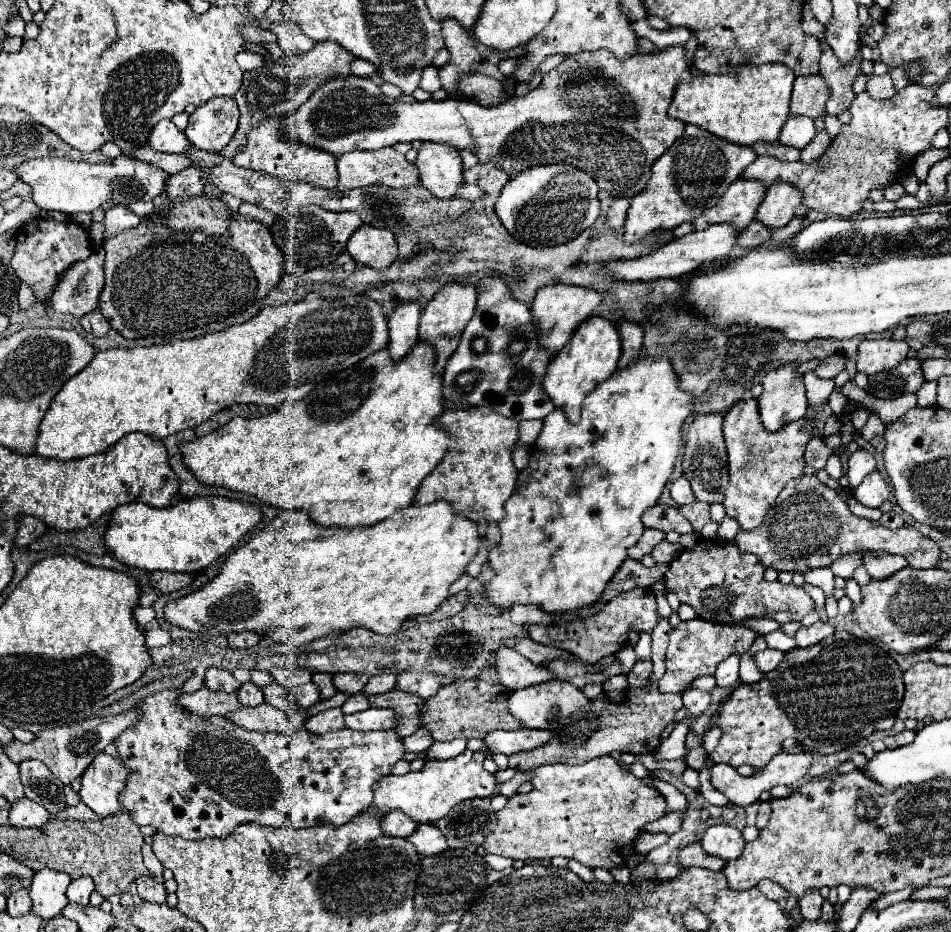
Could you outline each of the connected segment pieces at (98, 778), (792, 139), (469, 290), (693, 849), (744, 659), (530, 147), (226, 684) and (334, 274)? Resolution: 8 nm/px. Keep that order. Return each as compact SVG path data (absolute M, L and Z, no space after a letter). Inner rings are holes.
M101 752L81 776L81 800L101 818L117 814L117 794L123 788L125 776L127 770L119 760Z
M789 114L787 120L785 120L785 124L783 124L783 128L781 128L779 142L803 150L803 148L811 142L813 136L815 136L813 120L809 120L807 116L795 116L795 114Z
M449 282L445 286L441 286L441 290L433 296L433 300L425 306L425 310L421 314L421 322L419 322L419 340L425 340L425 342L435 346L435 350L437 350L437 368L435 368L437 374L443 372L445 362L455 352L455 348L461 340L463 328L473 318L475 306L477 306L477 296L479 296L479 292L477 292L475 284Z
M693 842L689 846L685 846L679 852L679 866L687 868L687 866L701 866L701 868L709 868L709 870L723 870L725 862L719 856L711 856L707 854L699 842Z
M745 652L745 654L741 656L739 678L741 678L743 682L747 682L747 684L753 684L753 682L757 682L759 678L763 678L763 674L755 668L755 662L751 660L751 654L749 654L749 652Z
M677 44L677 46L669 46L669 48L661 48L657 52L651 52L651 54L635 54L635 56L629 56L629 58L617 58L613 56L609 50L593 50L593 52L579 52L579 54L573 54L573 56L567 56L563 60L563 64L559 64L555 70L551 70L549 74L543 76L541 84L527 92L525 96L507 96L503 102L495 104L495 106L481 106L479 102L475 100L469 100L469 98L457 98L457 96L449 96L445 100L427 100L427 102L417 102L413 96L401 96L401 98L387 98L385 94L381 94L379 86L373 82L373 80L367 80L367 78L359 78L359 76L351 76L351 80L331 80L327 86L319 88L313 92L311 100L307 100L307 104L303 104L303 108L299 108L299 112L295 112L293 116L289 116L289 122L287 122L287 130L285 130L285 136L291 140L291 142L299 142L299 144L311 144L315 148L321 148L321 150L327 150L335 156L341 156L341 154L347 154L347 152L355 152L355 150L379 150L379 148L385 148L385 146L393 146L397 142L413 142L413 140L419 140L419 142L447 142L459 150L467 148L471 150L479 164L493 164L497 168L501 168L503 172L507 172L509 176L515 176L519 172L523 172L525 168L533 168L533 166L541 166L541 164L559 164L559 162L565 162L565 164L571 164L571 166L577 166L585 172L589 172L595 182L599 184L599 190L603 192L609 192L613 196L633 196L637 192L643 190L643 186L647 184L651 175L651 164L677 140L683 136L685 132L685 124L679 122L679 120L673 120L667 116L667 108L671 104L671 98L673 98L673 90L677 86L679 80L689 80L691 72L687 68L687 50L685 46Z
M221 668L207 670L205 686L211 690L221 690L221 692L237 692L241 688L241 684L235 680L235 676L227 670L221 670Z
M341 252L333 264L323 266L323 268L313 268L313 270L305 272L303 278L305 278L305 282L339 284L355 270L355 266L357 266L357 262L349 256L349 252Z

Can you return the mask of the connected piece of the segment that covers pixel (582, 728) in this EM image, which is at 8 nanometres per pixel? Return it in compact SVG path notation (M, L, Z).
M659 620L655 630L651 632L653 636L653 650L651 650L651 660L653 660L653 674L647 680L647 686L643 688L627 688L627 690L611 690L611 692L601 692L597 698L593 698L585 708L577 712L577 716L559 726L553 732L553 738L545 742L543 746L529 750L529 752L517 752L509 756L509 766L515 770L531 770L543 764L583 764L587 760L611 754L611 752L629 752L629 754L647 754L653 752L655 746L659 744L659 736L663 728L673 722L677 710L683 708L681 694L661 694L657 690L657 682L661 680L665 672L665 648L671 636L671 624L669 620Z

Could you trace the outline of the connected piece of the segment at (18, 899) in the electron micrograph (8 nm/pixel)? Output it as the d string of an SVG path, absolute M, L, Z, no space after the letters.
M21 888L7 898L7 912L11 916L23 916L29 912L29 908L31 908L31 900L27 888Z

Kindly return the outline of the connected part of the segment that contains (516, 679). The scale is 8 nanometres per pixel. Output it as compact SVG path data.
M499 646L499 650L495 650L495 658L497 658L495 670L499 674L499 682L507 686L509 690L527 688L527 686L547 682L553 678L549 670L529 662L525 656L515 652L513 648Z

